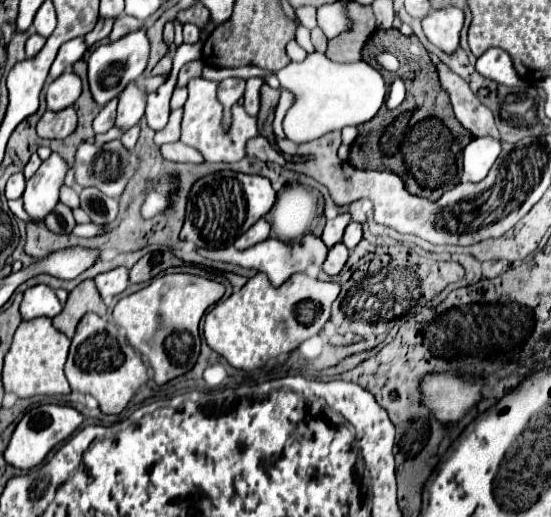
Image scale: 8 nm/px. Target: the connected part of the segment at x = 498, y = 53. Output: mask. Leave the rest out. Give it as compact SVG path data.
M491 47L487 49L479 59L477 59L477 71L491 79L491 81L497 81L501 85L523 85L521 77L517 75L515 67L513 67L513 61L511 57L499 49L499 47Z

